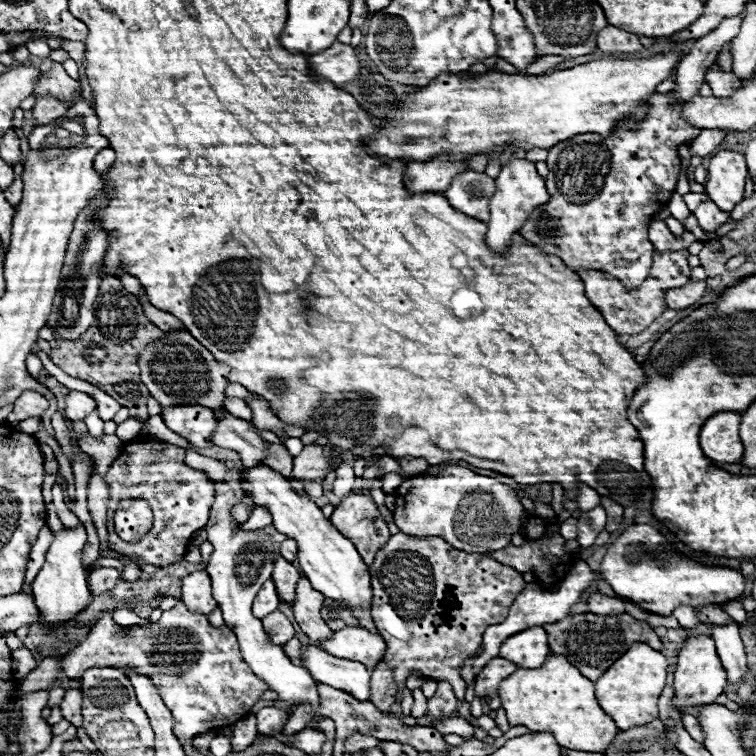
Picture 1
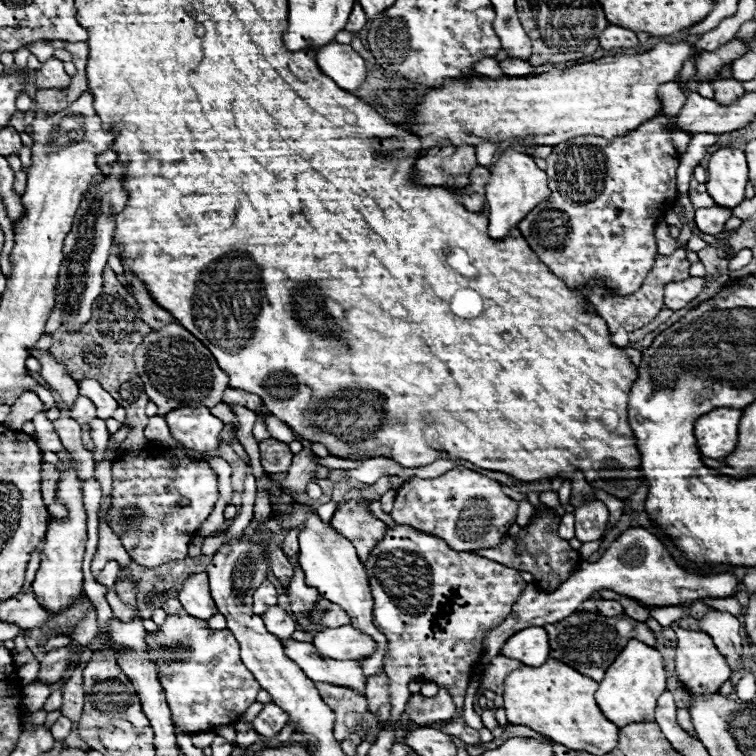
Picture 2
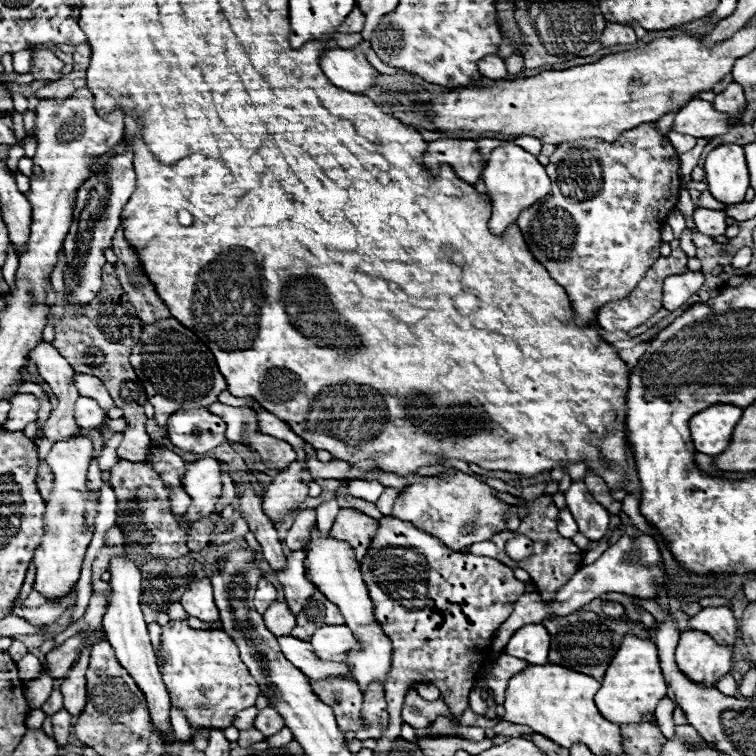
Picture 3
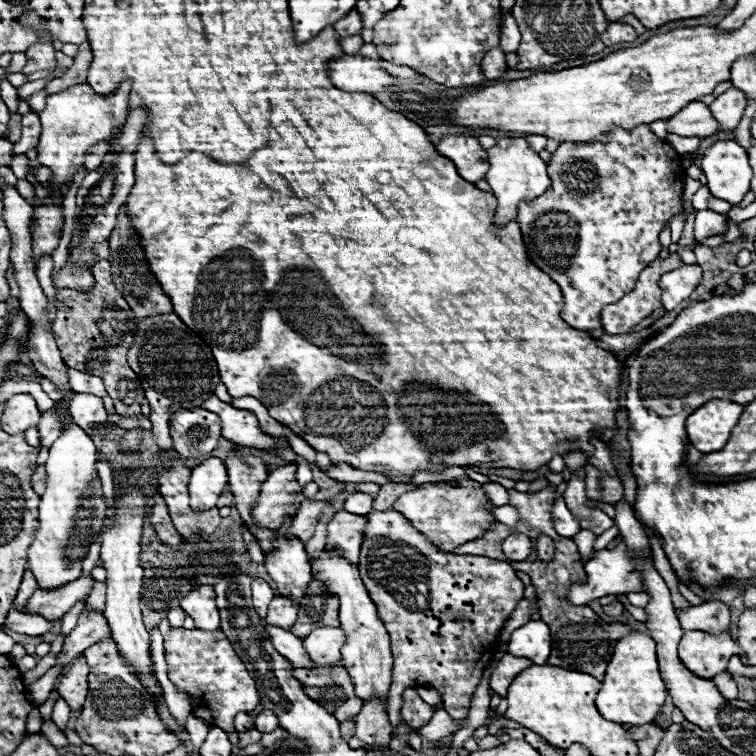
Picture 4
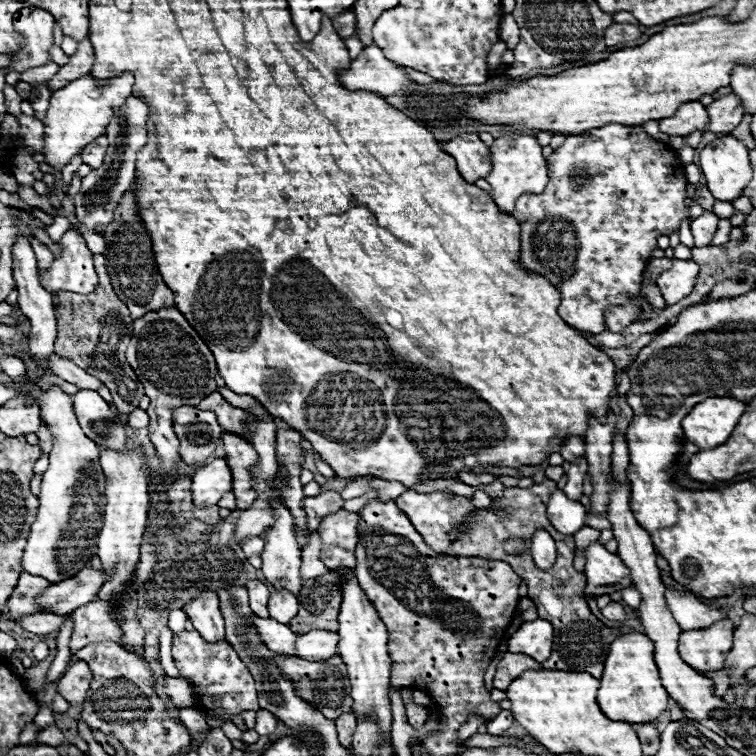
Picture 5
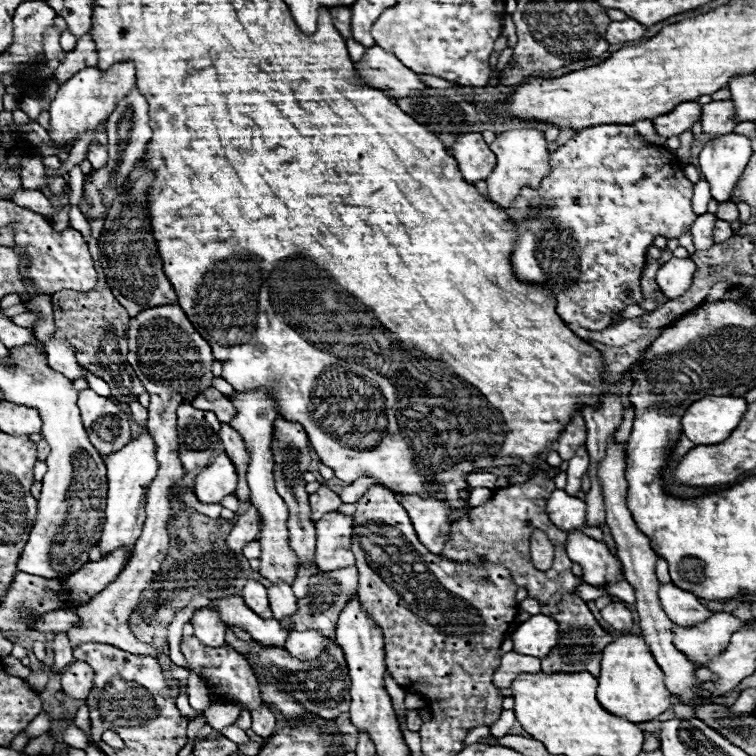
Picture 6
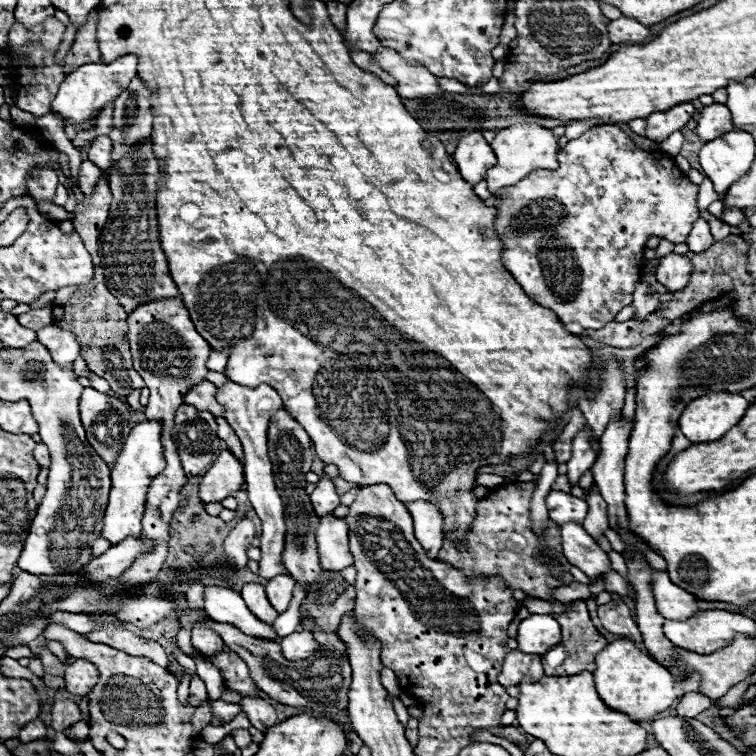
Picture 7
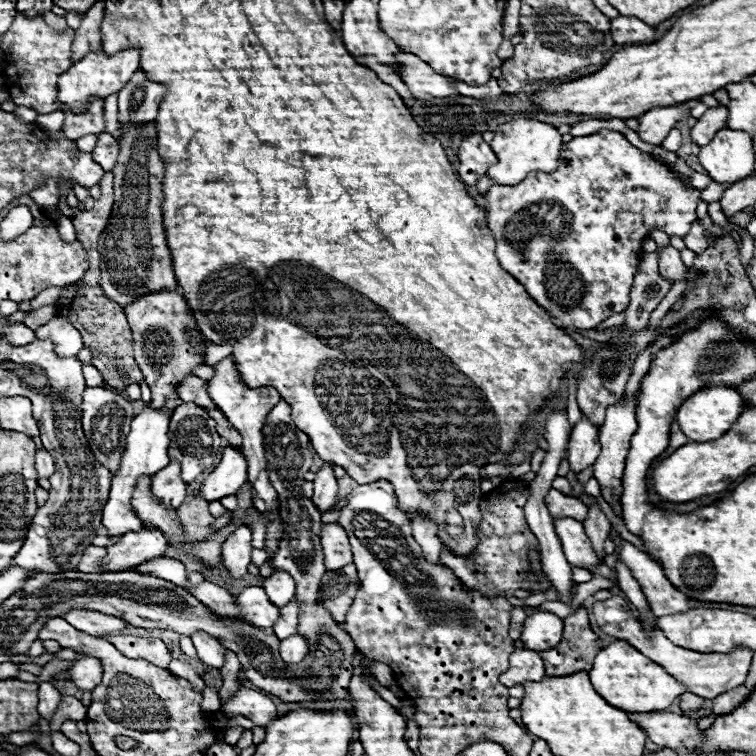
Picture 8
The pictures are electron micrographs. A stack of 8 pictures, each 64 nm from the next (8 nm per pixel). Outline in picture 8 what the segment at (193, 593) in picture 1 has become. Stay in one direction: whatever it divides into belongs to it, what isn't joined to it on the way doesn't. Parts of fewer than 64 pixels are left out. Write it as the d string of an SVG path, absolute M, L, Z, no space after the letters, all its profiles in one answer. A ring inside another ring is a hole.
M192 634L192 642L194 642L194 648L196 648L198 656L202 658L202 662L206 662L208 666L214 666L214 668L222 668L226 650L218 638L212 638L210 634Z

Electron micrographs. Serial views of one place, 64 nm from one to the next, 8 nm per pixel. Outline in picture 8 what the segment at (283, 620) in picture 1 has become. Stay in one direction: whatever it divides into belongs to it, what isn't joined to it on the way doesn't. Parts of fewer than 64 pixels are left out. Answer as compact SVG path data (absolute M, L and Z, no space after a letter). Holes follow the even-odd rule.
M274 572L270 578L266 578L264 590L266 590L270 602L276 604L278 608L282 608L296 594L296 584L294 584L294 580L286 572Z

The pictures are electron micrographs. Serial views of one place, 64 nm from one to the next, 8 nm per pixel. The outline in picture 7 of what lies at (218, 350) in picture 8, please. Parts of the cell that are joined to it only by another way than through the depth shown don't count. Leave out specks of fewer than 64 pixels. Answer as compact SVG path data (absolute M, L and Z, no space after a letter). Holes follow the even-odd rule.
M211 350L210 356L207 360L206 366L209 370L214 372L224 372L228 361L228 354L225 352L216 352Z

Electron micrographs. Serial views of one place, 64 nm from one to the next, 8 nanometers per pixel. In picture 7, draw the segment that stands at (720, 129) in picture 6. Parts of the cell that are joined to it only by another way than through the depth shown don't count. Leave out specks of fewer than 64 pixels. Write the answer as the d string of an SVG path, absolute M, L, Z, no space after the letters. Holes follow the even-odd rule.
M710 104L702 108L702 116L698 120L698 128L694 130L704 142L710 142L714 138L718 138L720 134L726 134L734 130L732 126L732 116L726 104Z

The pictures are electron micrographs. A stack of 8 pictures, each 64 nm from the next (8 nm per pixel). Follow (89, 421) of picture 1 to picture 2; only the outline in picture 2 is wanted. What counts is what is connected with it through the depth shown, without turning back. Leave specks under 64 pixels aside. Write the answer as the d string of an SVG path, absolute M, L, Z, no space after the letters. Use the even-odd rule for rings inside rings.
M95 418L89 423L91 438L96 445L93 453L94 464L97 466L98 462L104 457L104 452L107 448L110 434L107 430L105 420Z

